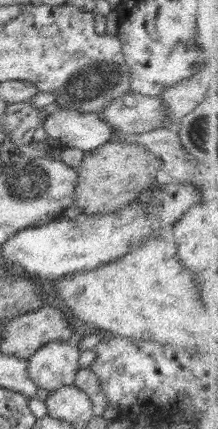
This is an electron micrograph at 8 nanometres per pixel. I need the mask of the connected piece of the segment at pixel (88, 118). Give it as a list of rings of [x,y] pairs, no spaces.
[[[52,105],[49,107],[50,113],[44,120],[44,127],[51,138],[62,140],[65,147],[82,150],[84,153],[99,148],[103,144],[114,139],[115,131],[101,118],[100,113],[79,112],[78,110],[69,110],[62,106]]]

